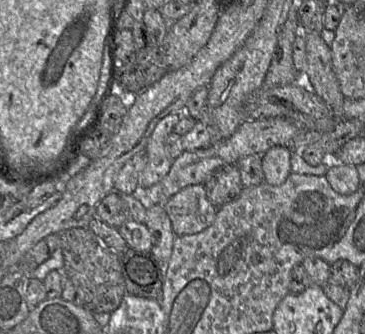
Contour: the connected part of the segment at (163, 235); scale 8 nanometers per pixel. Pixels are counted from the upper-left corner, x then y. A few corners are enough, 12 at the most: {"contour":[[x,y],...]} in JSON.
{"contour":[[164,205],[147,209],[150,252],[164,279],[176,237]]}

